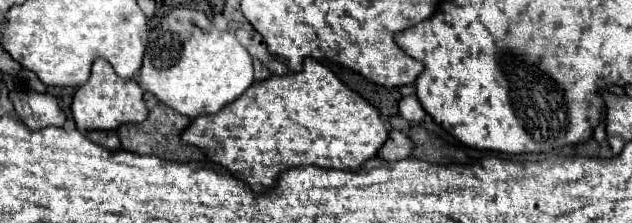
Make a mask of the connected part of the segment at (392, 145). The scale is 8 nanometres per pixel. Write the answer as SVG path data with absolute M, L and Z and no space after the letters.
M391 131L389 133L389 139L383 143L383 147L379 149L379 157L385 159L385 161L399 161L399 159L405 159L405 157L411 157L413 153L413 143L411 139L401 133L401 131Z

